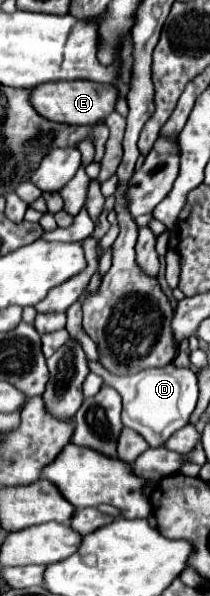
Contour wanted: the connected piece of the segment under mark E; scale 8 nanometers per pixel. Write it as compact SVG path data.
M55 81L55 83L43 83L33 89L31 103L49 121L57 123L69 123L69 125L97 125L99 121L105 121L117 105L119 89L115 85L103 85L93 81Z

